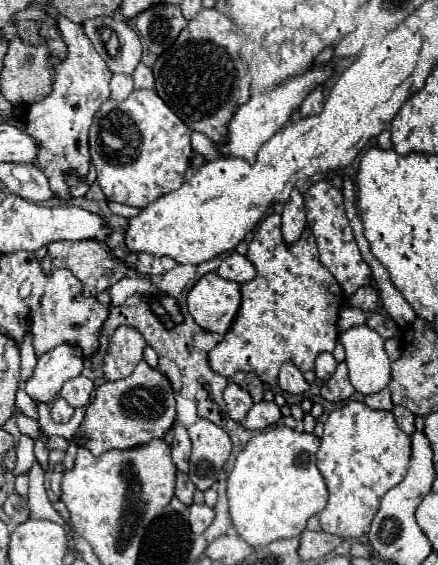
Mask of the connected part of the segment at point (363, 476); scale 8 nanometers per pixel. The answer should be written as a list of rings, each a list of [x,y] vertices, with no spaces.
[[[355,400],[333,410],[325,422],[325,432],[317,450],[317,466],[329,490],[329,502],[325,510],[319,512],[323,532],[349,540],[367,534],[381,498],[407,474],[409,456],[411,436],[397,426],[389,410],[373,410]]]

